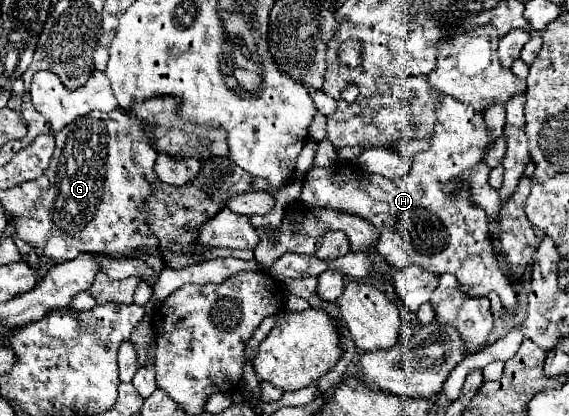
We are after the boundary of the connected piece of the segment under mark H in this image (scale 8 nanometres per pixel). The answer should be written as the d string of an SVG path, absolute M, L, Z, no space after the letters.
M443 95L435 101L435 131L427 139L429 149L417 153L413 157L413 167L407 175L401 179L385 179L381 175L371 175L365 169L351 165L347 161L337 161L331 167L313 167L307 175L307 181L303 183L301 201L307 207L331 207L341 213L355 213L357 217L363 217L365 221L373 223L379 231L379 239L375 249L387 259L389 265L393 265L397 271L405 269L407 265L421 265L429 269L433 275L445 275L451 273L459 281L459 289L469 297L485 297L489 291L497 291L507 311L515 311L515 291L511 287L511 281L505 279L501 269L497 269L497 261L493 261L493 245L489 237L489 219L487 213L477 207L471 201L471 189L467 185L461 185L453 189L451 193L441 191L447 181L453 181L455 177L461 177L465 169L475 167L483 159L483 149L487 145L487 127L483 121L483 113L477 113L471 105L457 101L455 97Z

